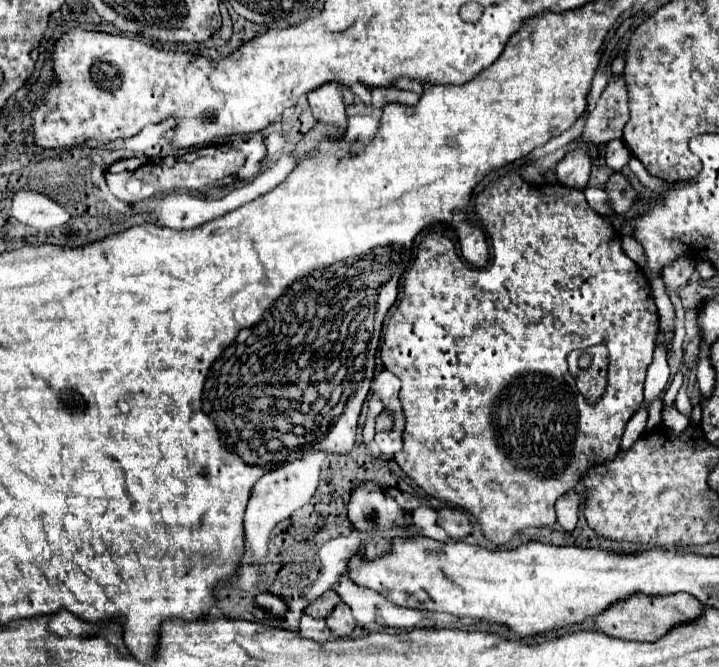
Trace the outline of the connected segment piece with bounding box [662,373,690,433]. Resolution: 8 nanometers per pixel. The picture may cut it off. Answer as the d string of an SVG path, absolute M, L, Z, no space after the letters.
M678 373L676 375L676 381L670 383L670 387L666 389L662 401L664 401L664 409L662 409L662 425L668 427L672 433L684 433L686 427L688 427L688 417L684 417L676 407L674 407L674 399L676 399L676 393L682 385L682 375Z

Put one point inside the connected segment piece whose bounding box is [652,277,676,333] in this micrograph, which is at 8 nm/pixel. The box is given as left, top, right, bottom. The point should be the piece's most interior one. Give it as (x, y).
(666, 313)

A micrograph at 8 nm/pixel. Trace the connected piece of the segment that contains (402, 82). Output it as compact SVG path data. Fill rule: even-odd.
M400 77L396 80L396 88L413 91L419 95L422 95L424 90L423 84L418 81L406 79L405 77Z

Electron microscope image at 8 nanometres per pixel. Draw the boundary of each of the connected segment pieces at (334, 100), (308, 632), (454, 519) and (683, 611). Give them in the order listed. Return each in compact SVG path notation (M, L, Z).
M326 83L318 89L314 89L312 93L308 93L308 103L310 103L310 109L312 109L316 121L334 125L340 131L344 131L348 127L348 117L346 117L342 95L340 95L336 83Z
M304 615L302 621L300 621L300 635L306 637L306 639L324 643L324 641L330 641L332 631L328 629L328 625L326 625L324 619L314 619L314 617Z
M442 507L438 509L438 525L450 535L450 537L464 537L472 533L468 517L460 509Z
M634 593L628 597L628 601L622 601L618 605L610 605L604 609L604 613L596 615L592 621L598 627L598 631L616 637L616 639L632 639L632 641L656 641L664 633L668 633L674 625L692 621L702 613L702 603L696 601L696 597L688 593L672 593L662 597L648 597L644 593Z

